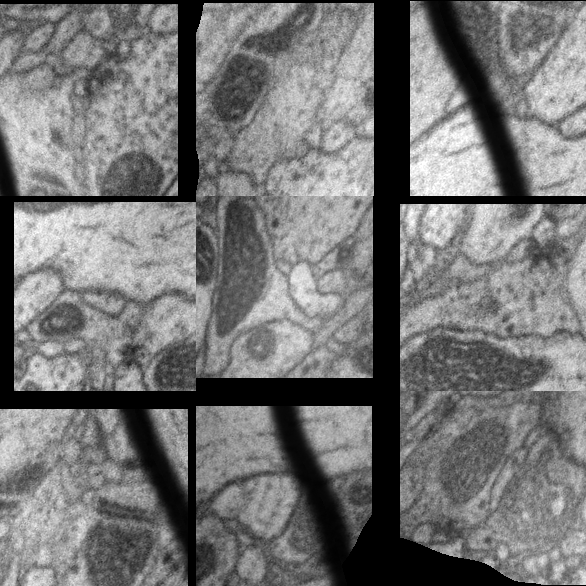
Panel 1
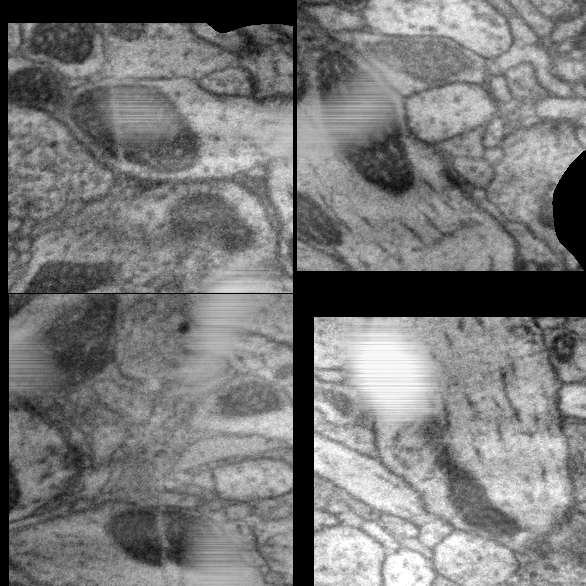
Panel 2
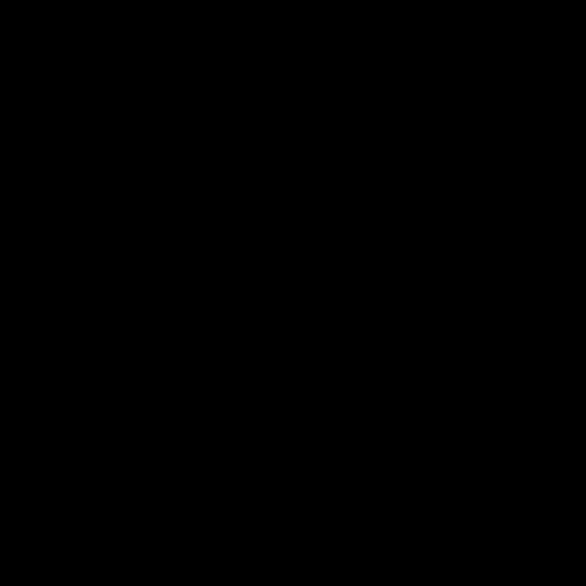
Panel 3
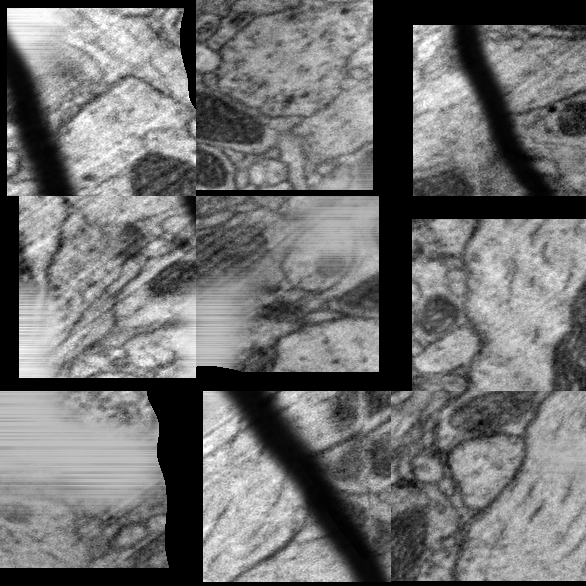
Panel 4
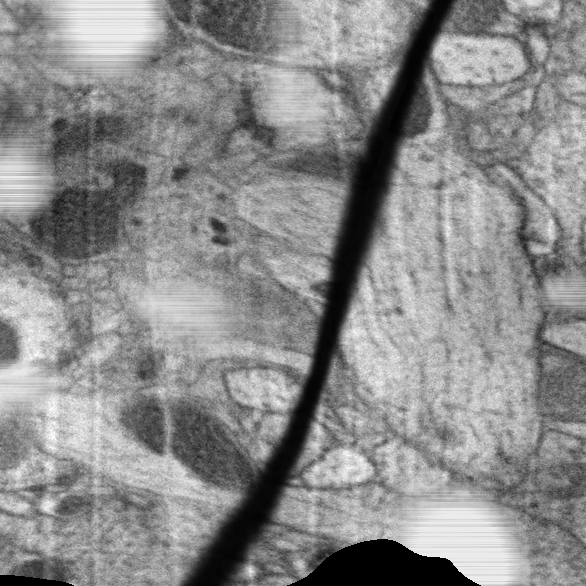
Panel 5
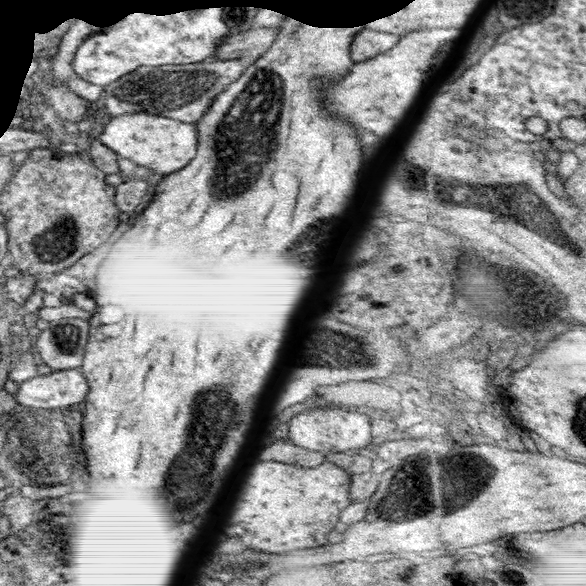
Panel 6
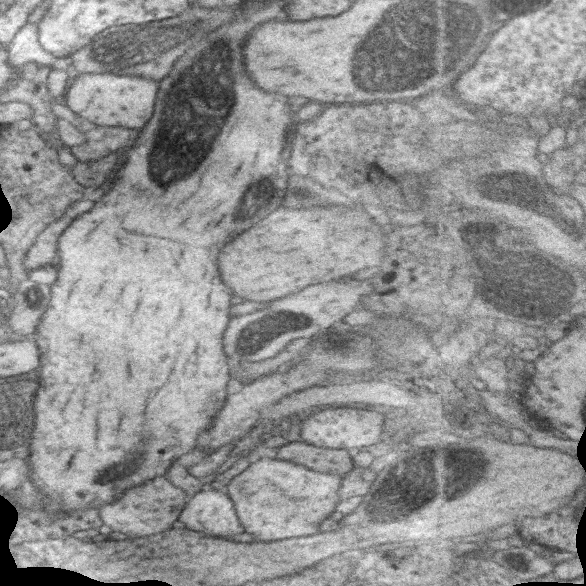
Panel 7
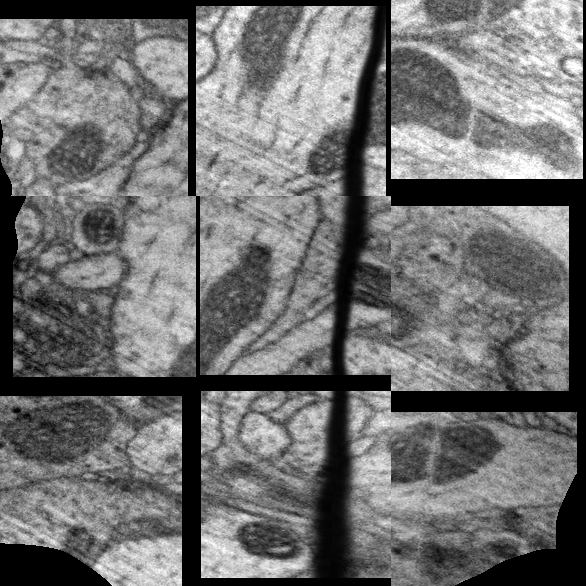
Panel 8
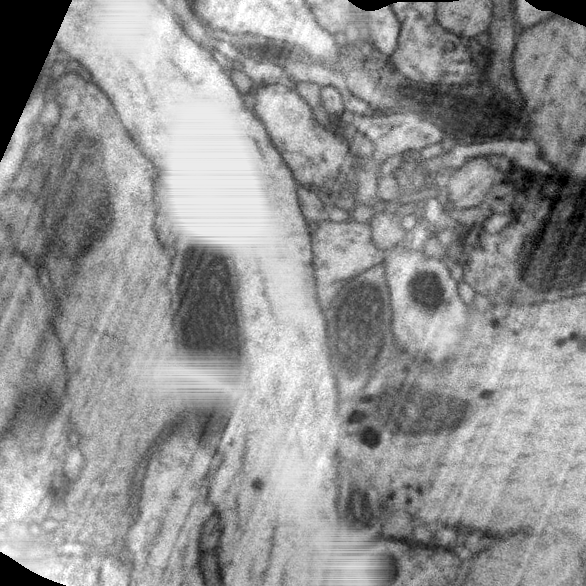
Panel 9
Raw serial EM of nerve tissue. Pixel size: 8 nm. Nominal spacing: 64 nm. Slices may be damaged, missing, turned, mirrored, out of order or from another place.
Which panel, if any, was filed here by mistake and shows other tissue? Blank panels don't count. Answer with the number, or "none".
9

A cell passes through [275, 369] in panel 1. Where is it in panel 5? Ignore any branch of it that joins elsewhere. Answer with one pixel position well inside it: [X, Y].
[402, 469]

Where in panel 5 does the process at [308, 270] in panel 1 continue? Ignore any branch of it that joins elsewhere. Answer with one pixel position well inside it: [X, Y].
[343, 467]

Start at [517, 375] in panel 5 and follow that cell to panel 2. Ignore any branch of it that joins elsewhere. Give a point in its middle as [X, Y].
[463, 398]

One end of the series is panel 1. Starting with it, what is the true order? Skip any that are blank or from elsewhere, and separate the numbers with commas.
1, 4, 8, 6, 2, 7, 5

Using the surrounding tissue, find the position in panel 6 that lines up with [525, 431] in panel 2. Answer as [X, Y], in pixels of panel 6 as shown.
[117, 415]

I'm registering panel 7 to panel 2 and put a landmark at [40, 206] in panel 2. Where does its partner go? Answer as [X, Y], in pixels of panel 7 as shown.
[525, 110]

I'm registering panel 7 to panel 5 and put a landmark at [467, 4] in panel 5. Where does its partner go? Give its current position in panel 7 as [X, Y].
[125, 45]

